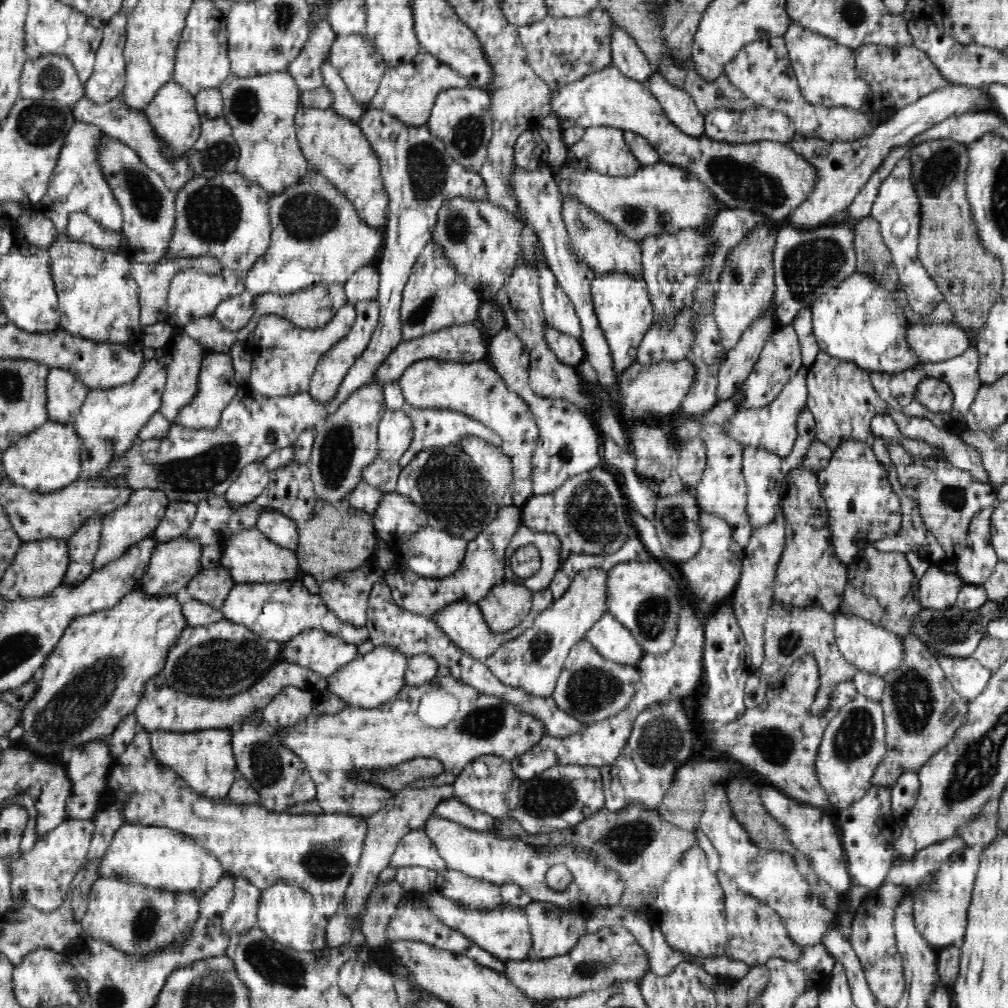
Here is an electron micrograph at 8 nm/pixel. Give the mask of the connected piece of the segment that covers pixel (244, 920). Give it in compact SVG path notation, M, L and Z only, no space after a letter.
M237 877L233 882L233 897L229 908L221 916L222 928L229 933L242 932L254 928L257 925L257 913L259 908L261 890L256 888L248 879Z

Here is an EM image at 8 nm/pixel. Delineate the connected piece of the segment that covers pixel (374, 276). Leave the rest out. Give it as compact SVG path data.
M366 265L348 276L344 290L350 305L374 301L379 297L379 274L376 266Z

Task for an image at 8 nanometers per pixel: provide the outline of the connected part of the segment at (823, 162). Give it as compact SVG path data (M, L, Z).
M951 83L950 86L934 91L913 104L897 109L890 120L874 126L868 136L858 140L825 142L818 138L793 137L789 141L791 147L804 159L811 161L820 175L815 191L804 200L802 206L788 216L787 222L798 230L816 230L827 226L832 217L840 215L842 210L847 210L852 204L860 188L870 180L872 172L876 172L876 168L882 166L880 162L884 162L886 156L890 156L892 148L910 144L916 134L926 132L928 128L932 128L932 124L946 120L952 114L974 112L977 110L977 105L988 104L988 93L984 86L968 88Z

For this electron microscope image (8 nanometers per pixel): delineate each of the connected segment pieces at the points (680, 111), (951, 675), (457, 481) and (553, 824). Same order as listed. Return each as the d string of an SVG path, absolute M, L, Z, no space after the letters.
M654 68L652 78L648 78L647 87L656 101L664 109L668 120L677 126L685 135L694 139L705 136L704 113L698 110L694 100L682 88L673 87L665 82Z
M936 655L936 658L954 690L966 702L976 698L992 676L992 672L984 668L973 656L968 656L967 659L952 659Z
M458 445L421 449L408 466L401 468L394 491L417 504L428 517L428 525L432 528L449 532L467 541L474 540L499 510L489 483L482 478L472 457Z
M556 765L539 776L521 782L519 804L510 816L518 820L529 834L536 835L573 827L604 807L605 793L600 768Z

